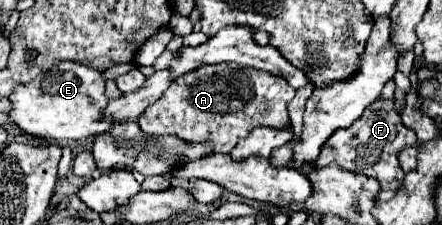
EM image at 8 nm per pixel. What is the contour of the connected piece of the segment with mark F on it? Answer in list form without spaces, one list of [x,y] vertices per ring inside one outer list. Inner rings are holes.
[[[378,98],[368,106],[366,114],[362,114],[350,128],[336,130],[328,138],[328,142],[324,142],[316,166],[328,166],[330,162],[336,162],[344,170],[376,178],[382,190],[398,190],[406,176],[400,168],[398,152],[414,146],[416,142],[416,132],[402,124],[402,114],[398,112],[394,98]]]

